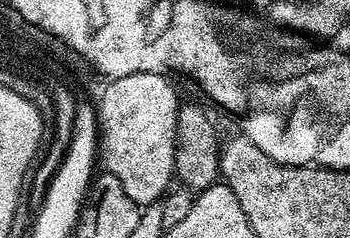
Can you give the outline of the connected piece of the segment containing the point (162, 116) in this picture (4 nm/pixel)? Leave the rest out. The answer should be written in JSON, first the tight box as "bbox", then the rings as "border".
{"bbox":[96,74,180,208],"border":[[[133,74],[107,81],[102,99],[96,102],[97,123],[100,127],[100,162],[105,173],[116,176],[124,184],[124,192],[145,208],[157,203],[171,189],[174,178],[174,141],[180,97],[165,74]]]}

